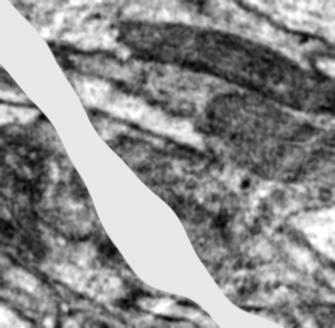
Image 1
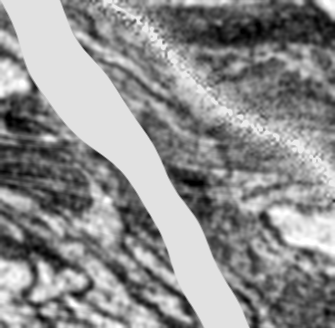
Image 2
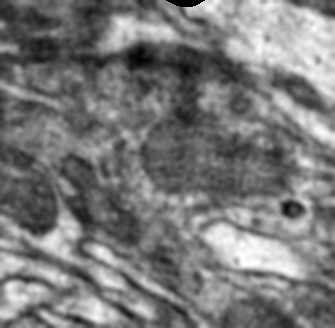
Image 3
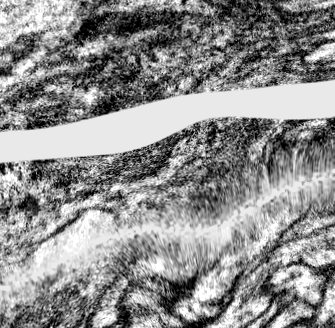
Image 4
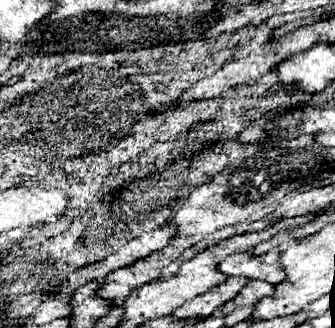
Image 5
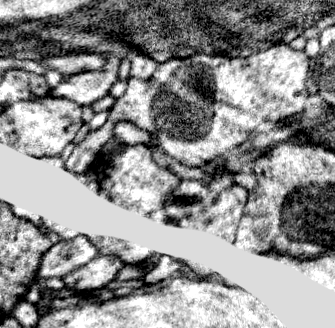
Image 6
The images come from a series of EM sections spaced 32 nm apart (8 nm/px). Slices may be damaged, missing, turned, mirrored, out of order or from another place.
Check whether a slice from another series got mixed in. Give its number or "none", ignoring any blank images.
6

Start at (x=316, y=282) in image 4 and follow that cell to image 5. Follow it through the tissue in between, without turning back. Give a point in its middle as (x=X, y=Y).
(x=264, y=268)

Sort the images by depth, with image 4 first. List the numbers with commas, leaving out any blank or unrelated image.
4, 3, 2, 5, 1

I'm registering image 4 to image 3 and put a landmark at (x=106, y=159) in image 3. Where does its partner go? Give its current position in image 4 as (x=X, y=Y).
(x=207, y=125)

